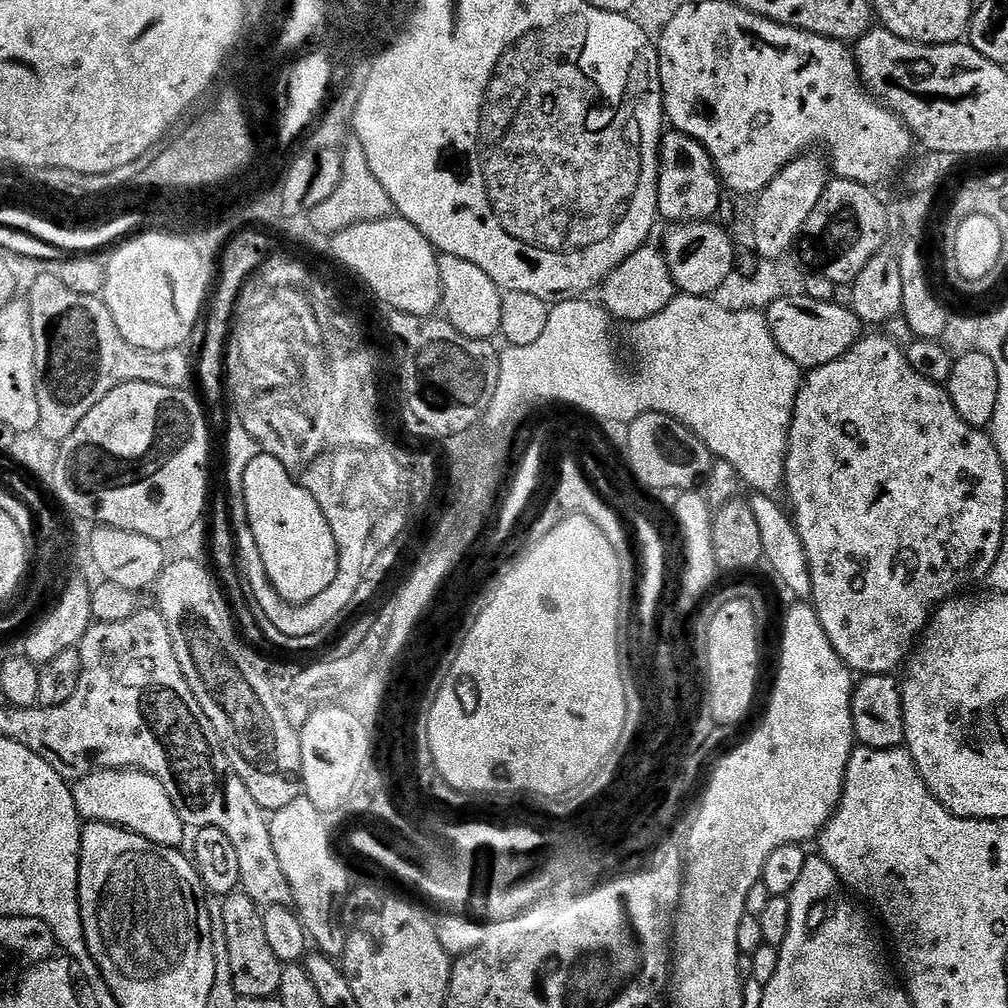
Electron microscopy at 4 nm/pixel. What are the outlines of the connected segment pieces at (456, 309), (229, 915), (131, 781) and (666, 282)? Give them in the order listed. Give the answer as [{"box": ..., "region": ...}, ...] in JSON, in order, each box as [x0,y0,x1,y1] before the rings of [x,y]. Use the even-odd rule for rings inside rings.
[{"box":[440,255,502,341],"region":[[[441,255],[440,266],[440,303],[442,316],[450,326],[471,340],[491,341],[492,335],[500,332],[502,322],[502,290],[474,262],[466,262],[457,256]]]},{"box":[220,894,282,998],"region":[[[233,894],[223,897],[220,924],[224,927],[224,944],[228,947],[228,964],[232,967],[232,984],[240,998],[272,998],[280,991],[282,961],[266,942],[264,917],[249,896]]]},{"box":[71,770,176,846],"region":[[[109,770],[91,772],[71,785],[72,797],[81,817],[88,822],[115,824],[137,832],[156,844],[165,846],[173,843],[172,835],[176,828],[170,821],[164,820],[166,797],[159,780],[149,776],[143,770]]]},{"box":[602,247,678,322],"region":[[[652,247],[639,248],[634,254],[627,256],[613,272],[604,277],[602,305],[613,321],[633,320],[633,322],[639,322],[648,320],[676,299],[678,287],[676,281],[672,279],[668,263],[664,261],[663,251]]]}]

